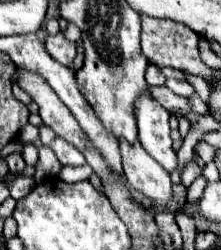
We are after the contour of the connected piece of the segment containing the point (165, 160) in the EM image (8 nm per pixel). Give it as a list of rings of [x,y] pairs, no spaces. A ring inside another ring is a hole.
[[[148,93],[140,97],[136,103],[136,119],[138,119],[138,139],[142,147],[154,155],[154,159],[168,171],[176,171],[178,157],[172,149],[168,111],[158,105]]]

